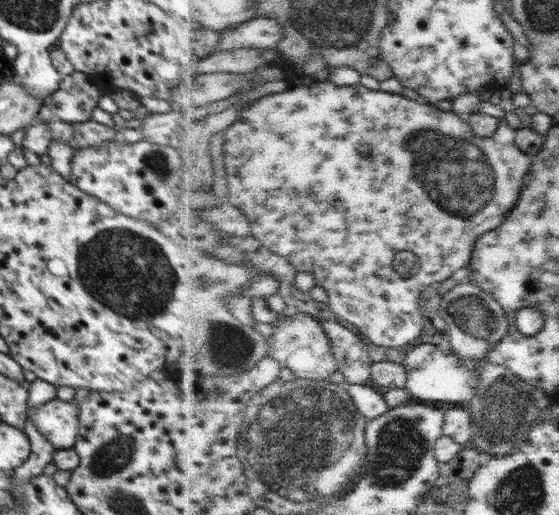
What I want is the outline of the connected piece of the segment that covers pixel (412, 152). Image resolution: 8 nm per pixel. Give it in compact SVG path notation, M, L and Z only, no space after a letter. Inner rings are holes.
M314 80L311 85L291 85L286 91L255 100L255 104L241 112L234 125L223 133L220 148L227 158L231 202L249 216L253 226L253 237L273 253L287 257L297 271L311 272L316 284L327 290L330 308L337 315L357 325L370 341L386 347L410 348L415 339L419 339L425 331L427 316L422 304L425 290L431 285L445 282L457 270L470 266L477 241L500 228L515 208L518 208L535 158L530 157L529 153L519 147L517 135L518 130L513 128L507 119L500 121L495 136L483 138L475 133L471 123L455 111L439 110L422 100L411 100L402 93L387 92L383 89L373 90L362 82L353 86L341 86L331 80ZM361 146L369 146L371 154L361 154ZM403 250L410 250L419 257L422 264L419 274L405 278L397 272L395 258Z

